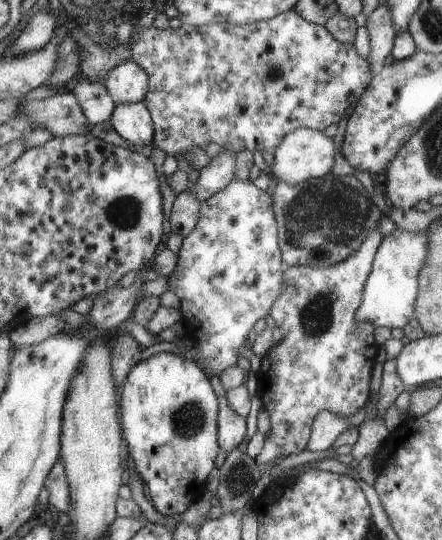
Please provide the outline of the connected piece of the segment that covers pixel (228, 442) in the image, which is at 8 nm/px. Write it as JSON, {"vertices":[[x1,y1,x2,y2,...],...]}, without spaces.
{"vertices":[[207,375,210,386,219,396,219,446,226,453,231,452,245,438,245,417,232,411,225,398,225,389,217,375]]}

